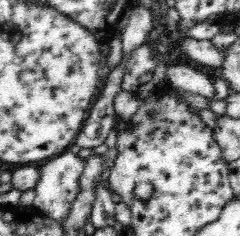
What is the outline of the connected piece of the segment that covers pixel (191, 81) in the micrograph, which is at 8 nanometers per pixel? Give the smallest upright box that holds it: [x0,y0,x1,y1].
[164,64,214,99]

